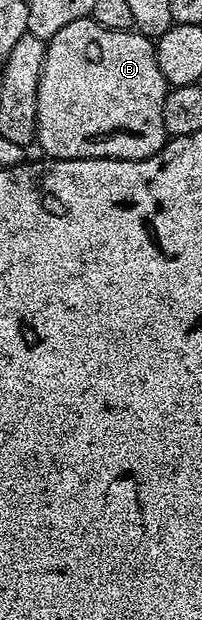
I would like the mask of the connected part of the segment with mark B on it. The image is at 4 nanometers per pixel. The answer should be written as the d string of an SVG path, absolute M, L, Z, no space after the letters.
M89 18L68 22L64 30L60 30L51 40L46 41L46 53L42 63L42 73L38 79L36 94L36 137L37 147L42 147L51 160L147 160L152 154L159 152L167 142L166 127L164 126L164 102L168 85L164 74L160 74L158 59L154 53L155 41L149 36L141 36L133 30L117 32L100 26Z

